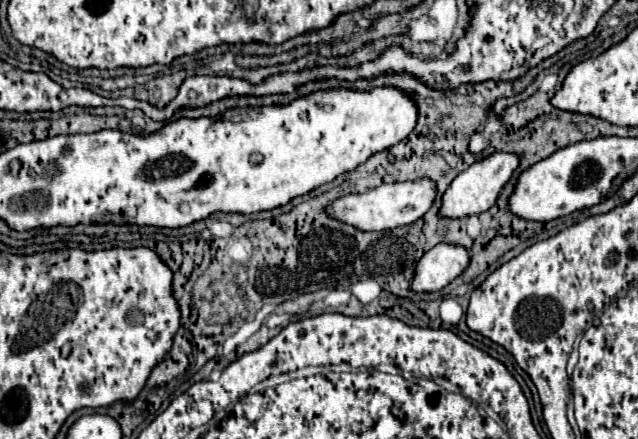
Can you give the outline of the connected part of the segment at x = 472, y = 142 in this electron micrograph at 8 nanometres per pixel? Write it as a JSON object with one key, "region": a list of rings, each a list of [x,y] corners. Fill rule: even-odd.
{"region":[[[474,132],[468,140],[468,152],[470,154],[480,154],[486,146],[488,146],[488,142],[486,142],[484,134],[480,134],[480,132]]]}

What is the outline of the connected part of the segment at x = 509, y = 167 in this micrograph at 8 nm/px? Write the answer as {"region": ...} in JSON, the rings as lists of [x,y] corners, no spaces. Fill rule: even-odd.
{"region":[[[494,152],[492,156],[472,164],[468,170],[460,172],[452,180],[448,190],[442,194],[442,206],[440,206],[438,214],[442,218],[464,218],[464,216],[486,212],[496,202],[502,186],[508,182],[508,178],[516,166],[518,166],[518,156],[504,154],[504,152]]]}

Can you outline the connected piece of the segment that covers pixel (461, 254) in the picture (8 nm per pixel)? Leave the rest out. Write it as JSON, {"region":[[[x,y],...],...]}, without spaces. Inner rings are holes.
{"region":[[[438,244],[428,250],[414,268],[410,288],[414,292],[436,292],[448,286],[468,266],[468,250],[452,244]]]}

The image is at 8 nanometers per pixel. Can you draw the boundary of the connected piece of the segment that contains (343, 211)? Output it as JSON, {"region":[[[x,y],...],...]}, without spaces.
{"region":[[[412,180],[412,182],[398,182],[398,184],[382,184],[378,188],[366,190],[362,194],[346,194],[342,198],[336,198],[334,202],[330,202],[324,212],[342,222],[348,224],[360,232],[368,232],[368,230],[390,230],[390,228],[398,228],[398,226],[406,226],[412,224],[414,220],[418,220],[420,216],[424,216],[428,212],[428,208],[432,206],[436,196],[436,188],[430,180]]]}

